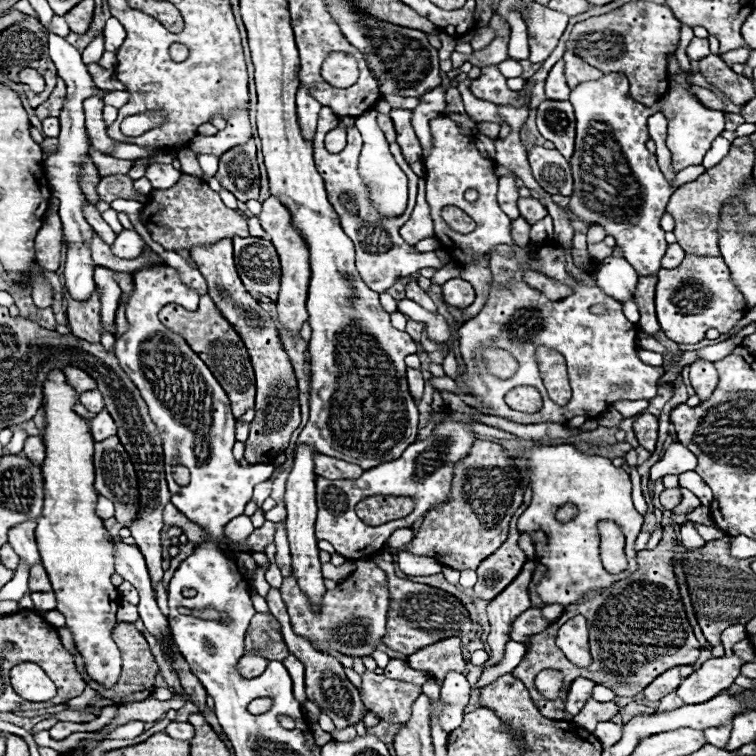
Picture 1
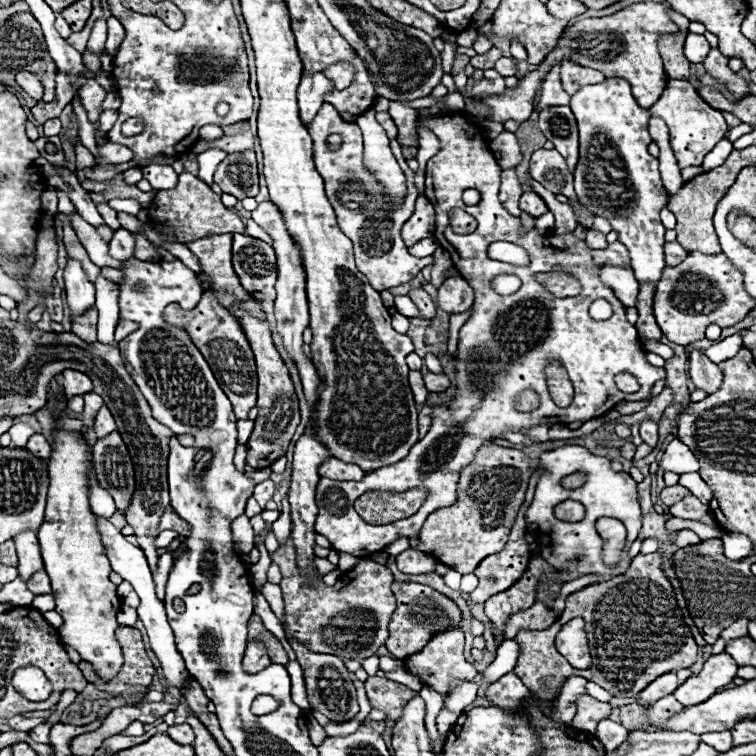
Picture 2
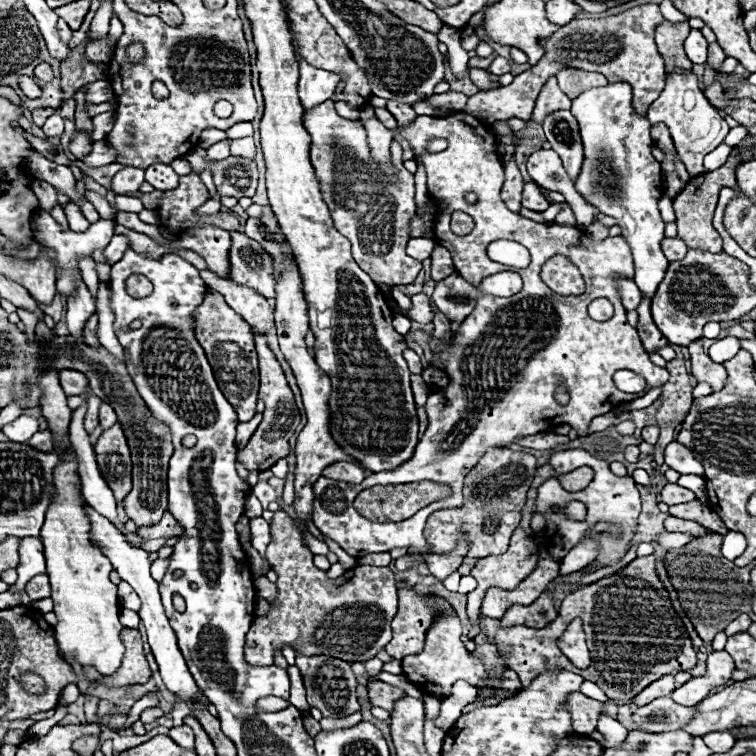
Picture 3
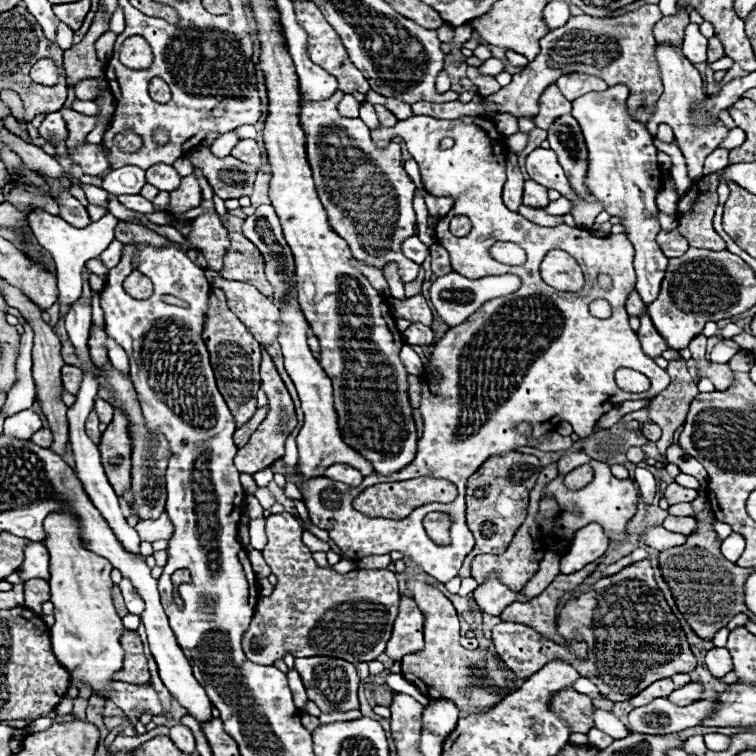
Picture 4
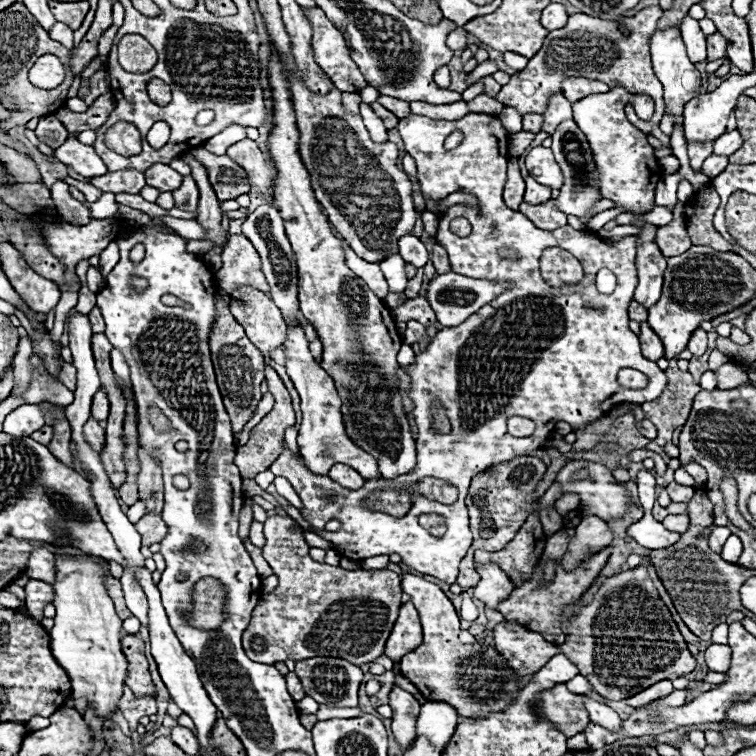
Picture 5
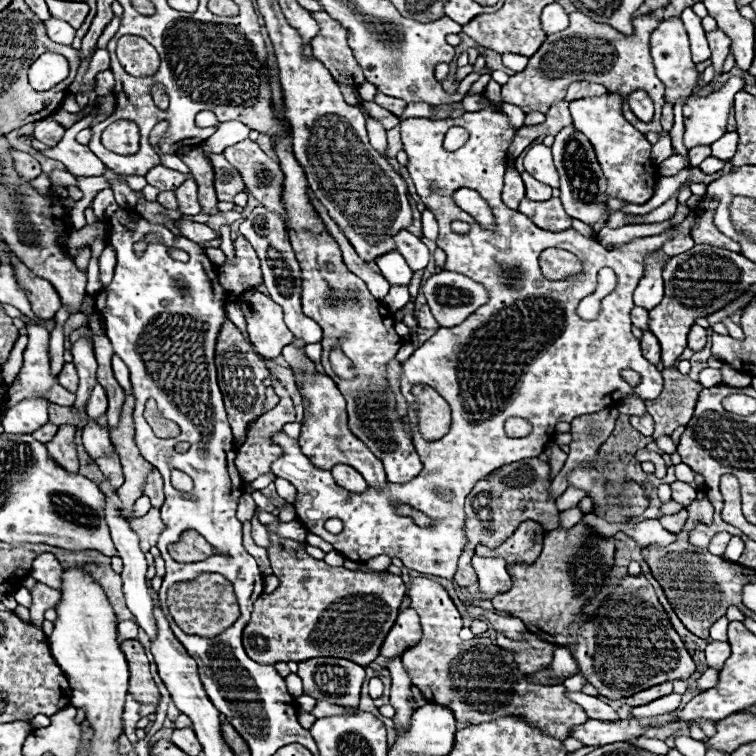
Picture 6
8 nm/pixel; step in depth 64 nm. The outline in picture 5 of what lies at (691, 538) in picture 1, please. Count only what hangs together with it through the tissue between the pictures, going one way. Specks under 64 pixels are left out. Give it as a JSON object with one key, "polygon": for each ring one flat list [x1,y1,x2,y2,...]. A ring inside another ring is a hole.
{"polygon":[[644,514,638,522,628,526,628,536,632,536,640,546,648,550,658,550,658,548,668,548,678,542,680,534,666,530,658,520,652,518,652,514]]}

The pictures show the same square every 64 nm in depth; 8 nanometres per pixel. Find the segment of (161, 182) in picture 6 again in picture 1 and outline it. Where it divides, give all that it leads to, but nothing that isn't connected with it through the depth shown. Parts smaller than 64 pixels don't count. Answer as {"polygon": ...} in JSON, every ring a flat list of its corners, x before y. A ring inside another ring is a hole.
{"polygon":[[150,164,146,168,146,178,152,182,152,188,170,188,178,182,180,170,172,168,172,164]]}

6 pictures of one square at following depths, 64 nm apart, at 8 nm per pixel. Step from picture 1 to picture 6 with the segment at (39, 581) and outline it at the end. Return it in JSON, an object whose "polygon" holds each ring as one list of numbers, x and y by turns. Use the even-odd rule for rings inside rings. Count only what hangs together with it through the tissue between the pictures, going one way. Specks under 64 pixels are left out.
{"polygon":[[36,584,32,590,32,606,30,606,30,616,32,616,32,624,36,628,42,628,44,622,44,612,48,608,56,608,60,602,60,592,52,590,44,584]]}

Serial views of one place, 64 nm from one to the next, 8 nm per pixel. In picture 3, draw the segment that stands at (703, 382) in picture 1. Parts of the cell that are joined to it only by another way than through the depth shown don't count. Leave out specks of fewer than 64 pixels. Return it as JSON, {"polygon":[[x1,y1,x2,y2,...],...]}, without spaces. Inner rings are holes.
{"polygon":[[702,340,692,342,688,348,690,348,690,360,692,360,692,374,696,376,696,380,708,382,712,386,712,390,724,388,724,384,728,380,726,368,708,358,708,354,704,352]]}

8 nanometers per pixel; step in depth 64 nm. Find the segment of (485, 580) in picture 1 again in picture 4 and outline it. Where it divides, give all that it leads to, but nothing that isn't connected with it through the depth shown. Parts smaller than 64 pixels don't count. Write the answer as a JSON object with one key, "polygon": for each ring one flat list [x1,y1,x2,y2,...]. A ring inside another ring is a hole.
{"polygon":[[556,462,542,468,540,478,536,480,536,486,534,486,532,492,530,492,528,516,526,516,524,524,518,528,514,540,510,542,510,546,506,548,504,554,478,554,478,556,474,556,474,560,472,560,472,576,474,576,474,580,476,580,478,584,482,584,482,582,488,578,490,572,498,572,498,576,502,578,502,582,508,584,512,590,518,592,518,590,522,590,524,584,534,576,534,572,538,570,538,562,540,562,542,556,544,556,544,544,542,544,542,540,540,540,540,526,536,524,538,500,540,500,540,494,544,492,544,488,546,488,546,484,548,484,550,480,554,480,556,476,558,476,558,466,556,466]]}

